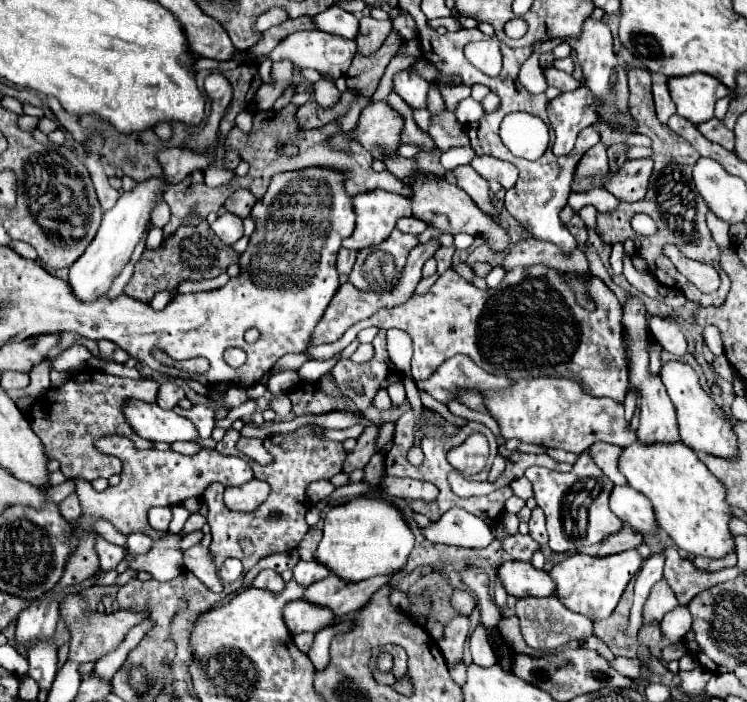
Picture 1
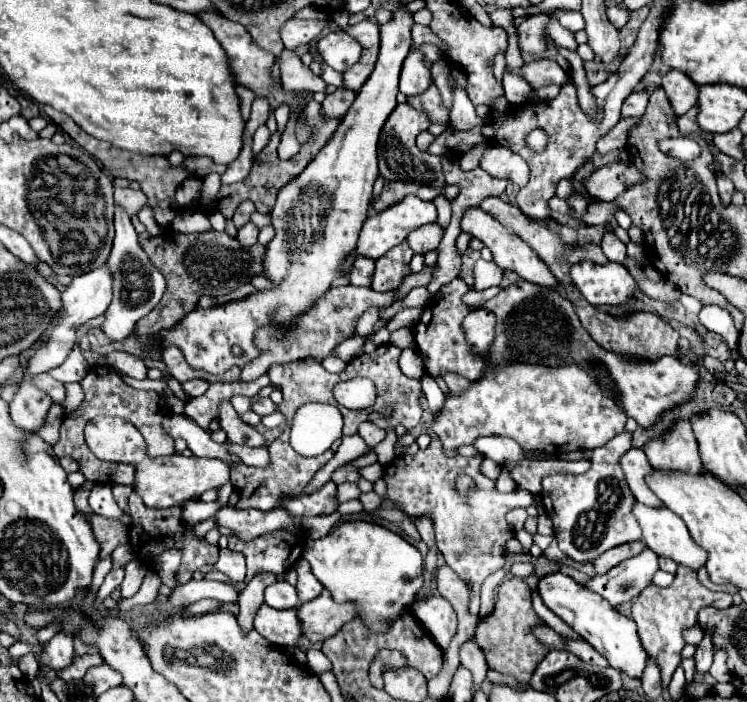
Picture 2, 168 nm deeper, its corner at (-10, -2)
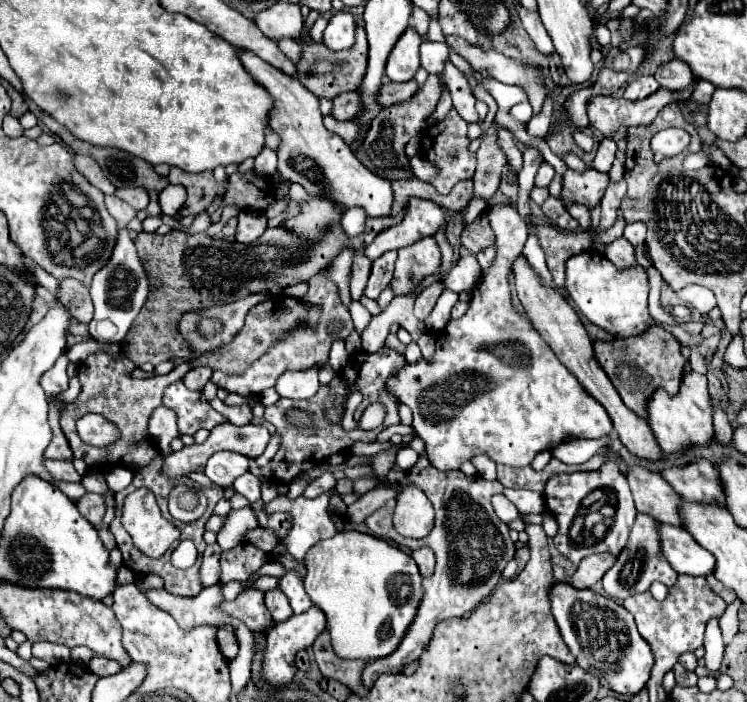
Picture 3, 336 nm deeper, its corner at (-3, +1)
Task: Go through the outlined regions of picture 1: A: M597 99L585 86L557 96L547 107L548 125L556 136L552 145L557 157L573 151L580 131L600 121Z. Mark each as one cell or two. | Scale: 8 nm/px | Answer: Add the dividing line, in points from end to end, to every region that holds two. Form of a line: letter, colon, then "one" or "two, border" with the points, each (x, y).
A: one

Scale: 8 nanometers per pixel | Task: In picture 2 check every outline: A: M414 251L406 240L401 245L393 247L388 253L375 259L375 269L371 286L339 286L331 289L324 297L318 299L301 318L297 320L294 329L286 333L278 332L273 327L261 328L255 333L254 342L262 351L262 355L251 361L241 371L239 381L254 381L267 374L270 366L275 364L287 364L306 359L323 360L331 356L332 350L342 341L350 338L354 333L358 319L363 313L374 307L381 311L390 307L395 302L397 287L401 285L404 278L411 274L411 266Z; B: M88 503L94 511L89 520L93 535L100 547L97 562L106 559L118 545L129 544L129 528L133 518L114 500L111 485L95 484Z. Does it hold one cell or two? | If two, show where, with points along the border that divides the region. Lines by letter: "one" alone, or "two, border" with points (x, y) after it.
A: two, border (370, 287), (378, 291), (396, 289)
B: two, border (94, 514), (117, 519), (129, 527)

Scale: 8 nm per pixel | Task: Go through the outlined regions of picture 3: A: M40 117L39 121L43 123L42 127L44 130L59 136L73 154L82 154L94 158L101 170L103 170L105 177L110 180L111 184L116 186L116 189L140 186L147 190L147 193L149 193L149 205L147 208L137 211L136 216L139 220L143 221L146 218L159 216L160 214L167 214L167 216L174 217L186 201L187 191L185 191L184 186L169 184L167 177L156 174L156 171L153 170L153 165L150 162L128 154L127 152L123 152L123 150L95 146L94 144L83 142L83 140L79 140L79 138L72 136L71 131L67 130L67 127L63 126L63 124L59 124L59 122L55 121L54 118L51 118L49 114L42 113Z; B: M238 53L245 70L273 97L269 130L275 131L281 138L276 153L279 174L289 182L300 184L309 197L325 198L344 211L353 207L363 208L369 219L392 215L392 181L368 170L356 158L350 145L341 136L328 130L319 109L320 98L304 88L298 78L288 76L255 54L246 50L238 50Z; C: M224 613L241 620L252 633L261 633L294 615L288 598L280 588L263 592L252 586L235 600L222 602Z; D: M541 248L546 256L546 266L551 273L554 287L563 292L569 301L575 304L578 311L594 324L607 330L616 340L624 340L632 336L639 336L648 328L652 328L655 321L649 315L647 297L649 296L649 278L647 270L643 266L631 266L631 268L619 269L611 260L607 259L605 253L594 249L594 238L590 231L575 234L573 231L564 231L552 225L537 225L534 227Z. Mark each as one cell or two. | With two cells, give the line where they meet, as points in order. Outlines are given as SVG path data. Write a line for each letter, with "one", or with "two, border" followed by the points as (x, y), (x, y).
A: two, border (169, 184), (158, 194), (158, 203), (162, 213)
B: one
C: two, border (265, 593), (263, 598), (264, 605), (268, 609), (272, 624)
D: two, border (592, 248), (577, 253), (564, 262), (565, 279), (563, 291)

